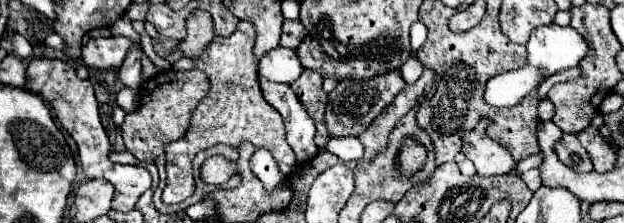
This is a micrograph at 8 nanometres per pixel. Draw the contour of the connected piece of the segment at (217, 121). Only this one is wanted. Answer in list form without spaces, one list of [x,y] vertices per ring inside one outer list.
[[[239,21],[237,29],[229,37],[215,37],[207,49],[197,57],[181,57],[173,66],[174,71],[205,71],[211,87],[205,99],[195,107],[191,115],[191,123],[186,135],[166,145],[166,186],[162,192],[163,203],[181,203],[194,191],[193,171],[188,168],[190,158],[199,151],[213,145],[229,145],[237,147],[241,141],[251,141],[255,147],[267,147],[275,161],[281,165],[295,165],[295,153],[285,141],[285,129],[281,115],[263,99],[257,75],[257,59],[253,53],[253,45],[257,39],[257,31],[251,21]]]

